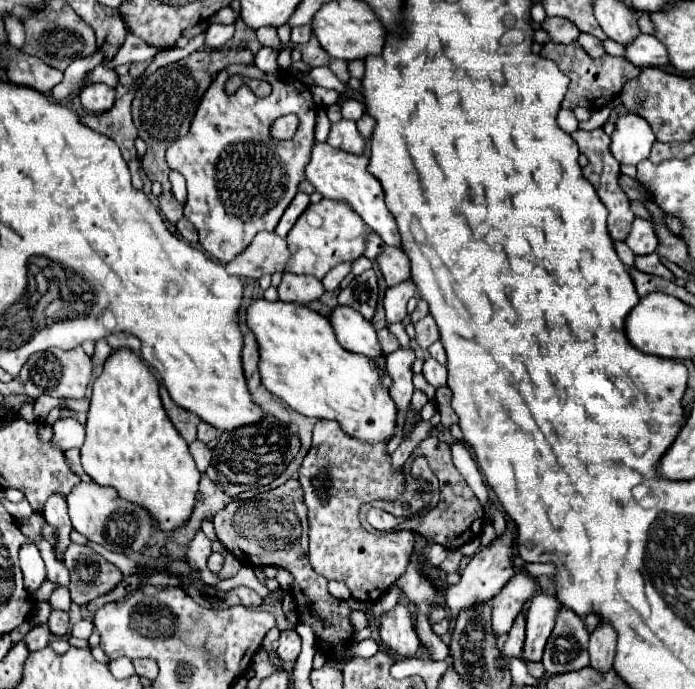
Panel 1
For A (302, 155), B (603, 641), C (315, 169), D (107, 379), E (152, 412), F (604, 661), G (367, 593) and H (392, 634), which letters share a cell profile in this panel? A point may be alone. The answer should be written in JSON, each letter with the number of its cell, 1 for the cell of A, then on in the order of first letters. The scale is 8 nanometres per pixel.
{"A":1,"B":2,"C":3,"D":4,"E":4,"F":2,"G":5,"H":6}

